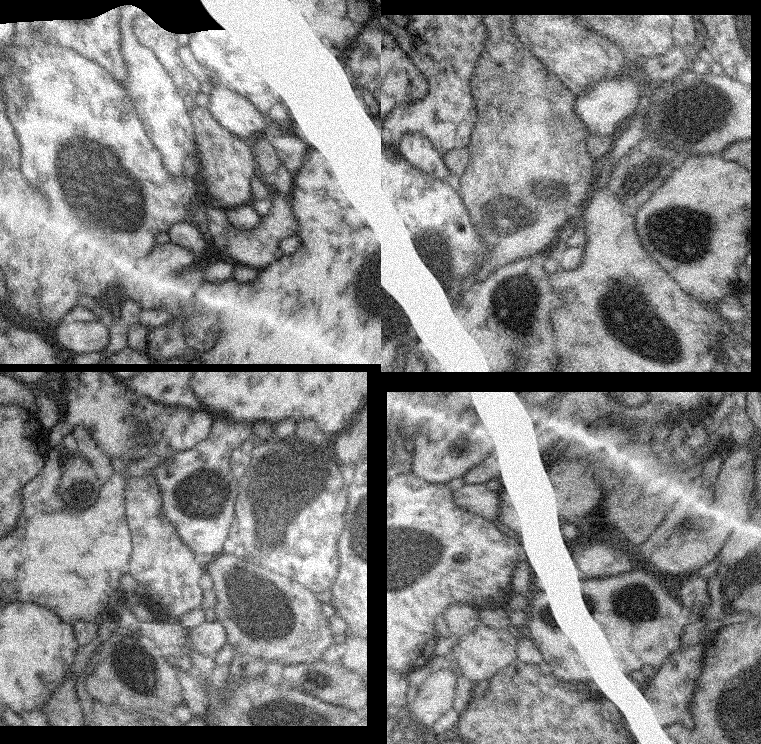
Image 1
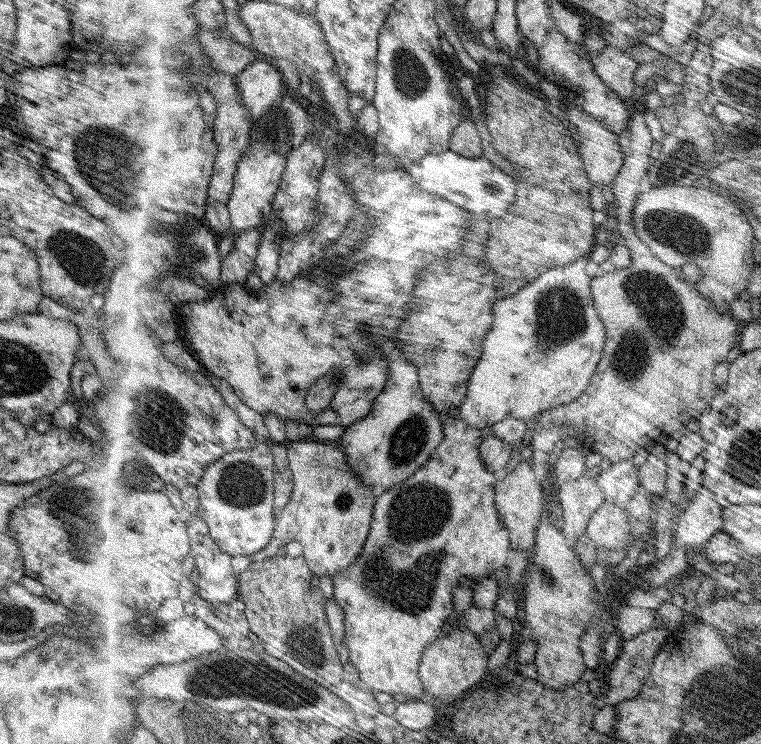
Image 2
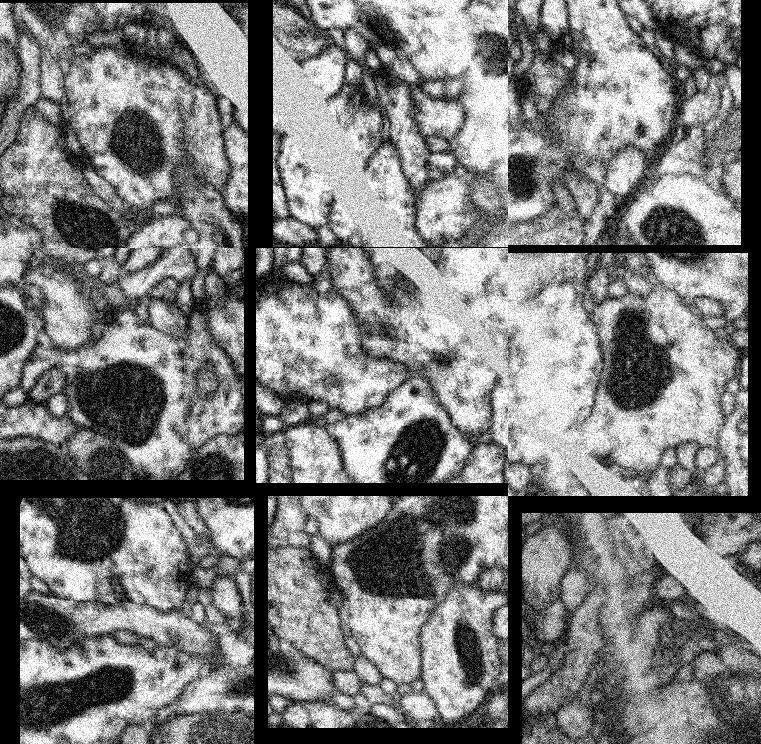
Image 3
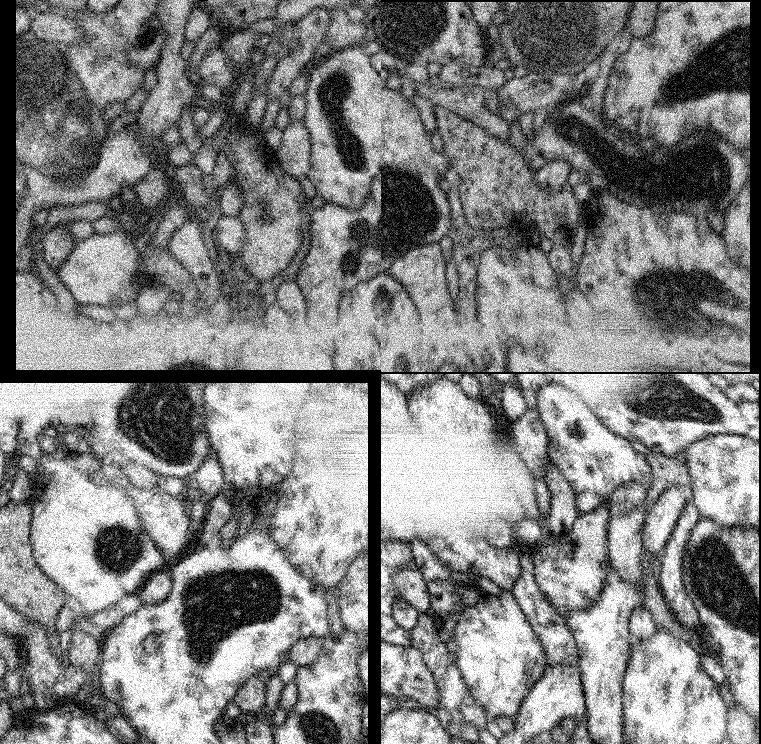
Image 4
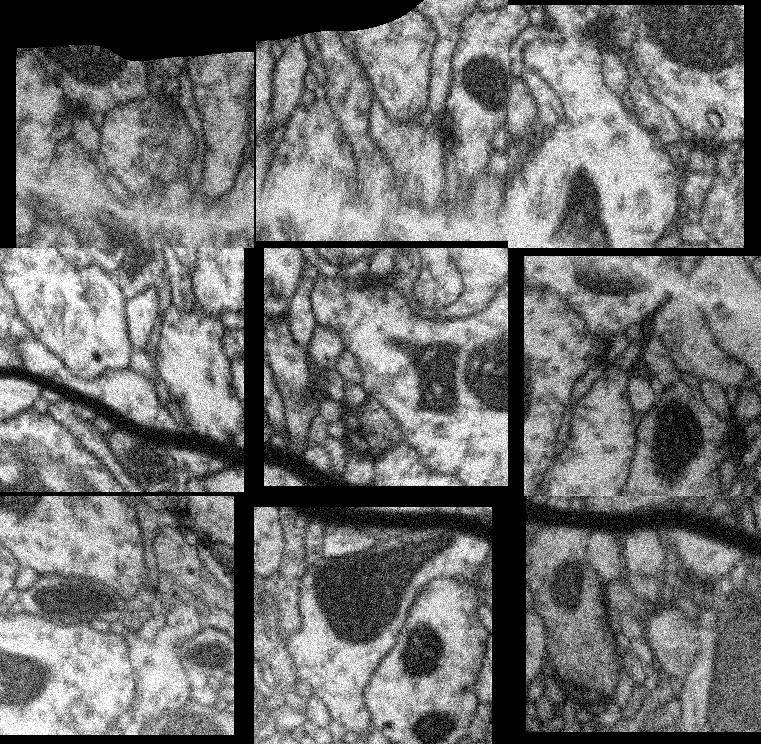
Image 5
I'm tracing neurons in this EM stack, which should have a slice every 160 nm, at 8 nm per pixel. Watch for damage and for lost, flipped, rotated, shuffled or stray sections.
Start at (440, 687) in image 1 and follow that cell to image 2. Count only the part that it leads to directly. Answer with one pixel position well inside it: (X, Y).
(416, 715)

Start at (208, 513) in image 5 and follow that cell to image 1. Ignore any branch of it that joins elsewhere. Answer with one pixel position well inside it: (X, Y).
(199, 493)

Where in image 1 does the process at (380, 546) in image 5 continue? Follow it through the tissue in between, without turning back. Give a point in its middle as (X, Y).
(431, 555)

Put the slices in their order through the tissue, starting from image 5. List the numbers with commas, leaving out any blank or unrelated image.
5, 4, 3, 2, 1

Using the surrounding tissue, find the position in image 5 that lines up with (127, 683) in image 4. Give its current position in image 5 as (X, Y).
(656, 167)

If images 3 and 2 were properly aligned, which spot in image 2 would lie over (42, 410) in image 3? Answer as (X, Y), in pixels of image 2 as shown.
(73, 444)

